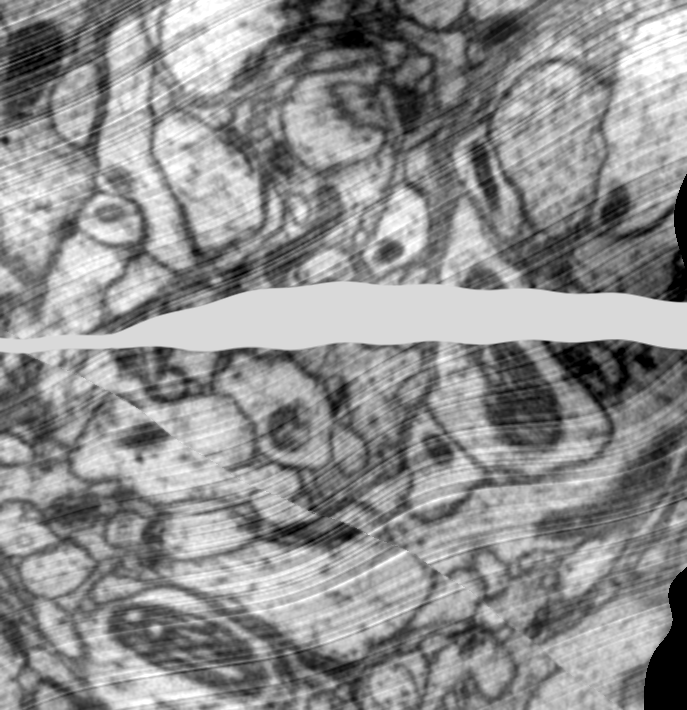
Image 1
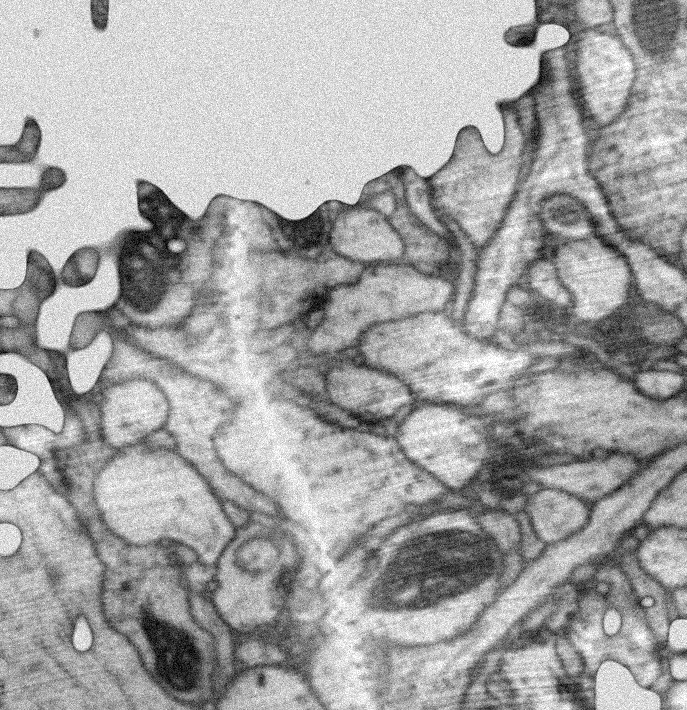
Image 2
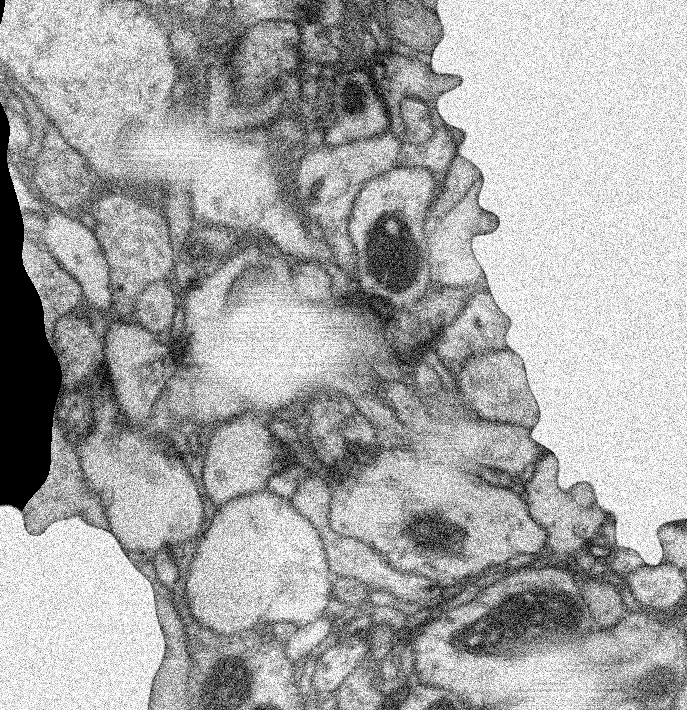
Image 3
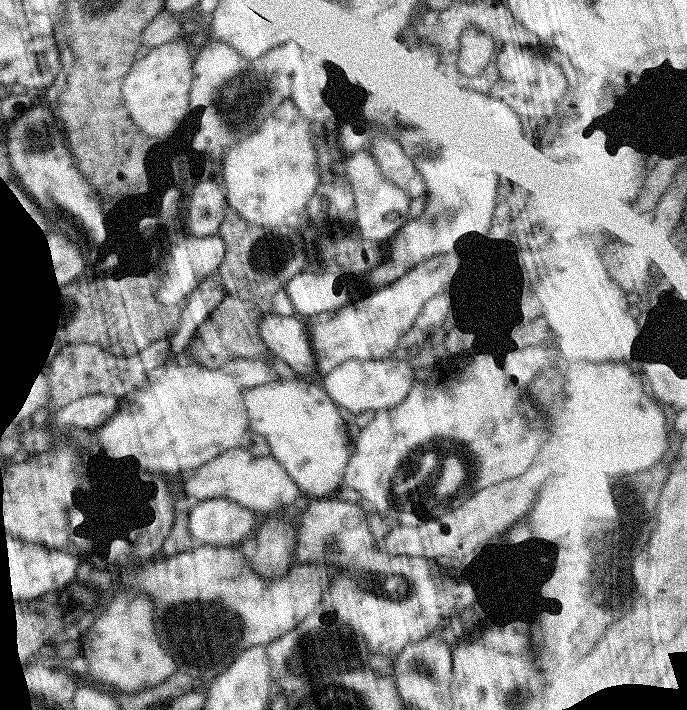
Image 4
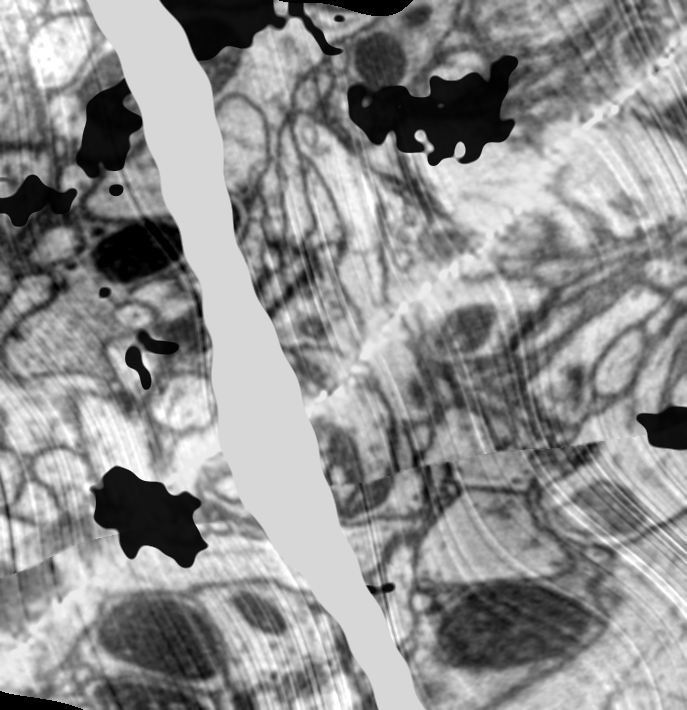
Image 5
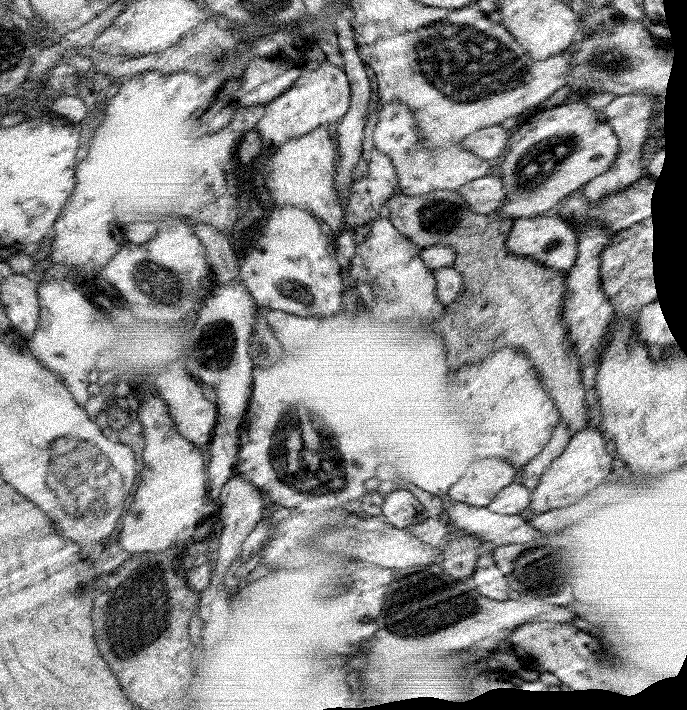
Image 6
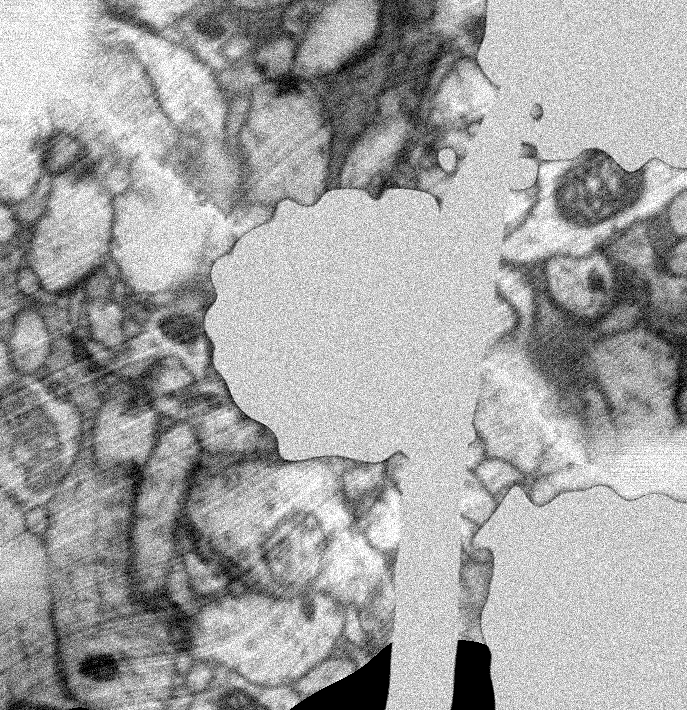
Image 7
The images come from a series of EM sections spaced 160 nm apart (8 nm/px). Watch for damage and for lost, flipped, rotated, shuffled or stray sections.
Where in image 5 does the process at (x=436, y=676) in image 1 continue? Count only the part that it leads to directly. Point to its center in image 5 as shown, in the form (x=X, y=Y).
(x=480, y=543)

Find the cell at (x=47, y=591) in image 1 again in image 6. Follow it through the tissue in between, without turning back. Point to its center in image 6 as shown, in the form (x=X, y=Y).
(x=513, y=500)

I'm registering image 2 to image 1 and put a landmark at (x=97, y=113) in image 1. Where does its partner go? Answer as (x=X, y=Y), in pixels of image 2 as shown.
(x=590, y=92)

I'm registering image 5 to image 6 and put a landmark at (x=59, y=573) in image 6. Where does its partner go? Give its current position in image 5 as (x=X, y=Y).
(x=646, y=579)

